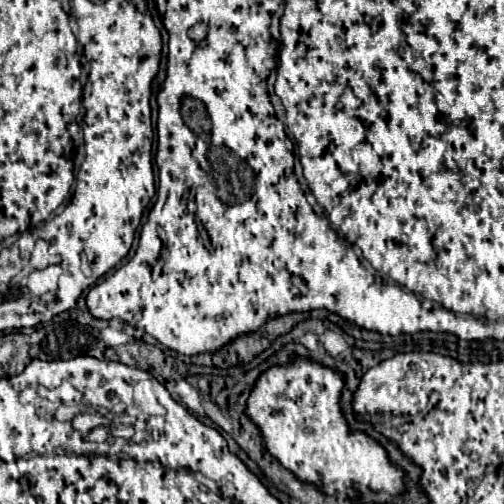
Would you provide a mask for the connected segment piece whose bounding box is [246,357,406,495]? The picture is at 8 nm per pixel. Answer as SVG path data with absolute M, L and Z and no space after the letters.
M294 357L288 365L262 371L250 399L246 417L260 429L264 449L302 483L314 483L324 495L348 487L368 487L374 493L402 495L406 473L390 461L386 449L362 431L350 429L340 411L344 375L314 359Z

